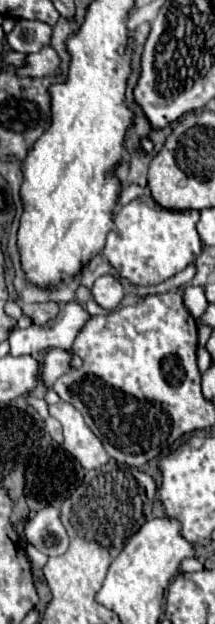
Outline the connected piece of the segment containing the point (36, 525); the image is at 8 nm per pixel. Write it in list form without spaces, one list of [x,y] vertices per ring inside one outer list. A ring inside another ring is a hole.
[[[46,506],[28,518],[24,522],[24,534],[26,540],[46,556],[60,556],[68,548],[68,534],[54,506]]]

